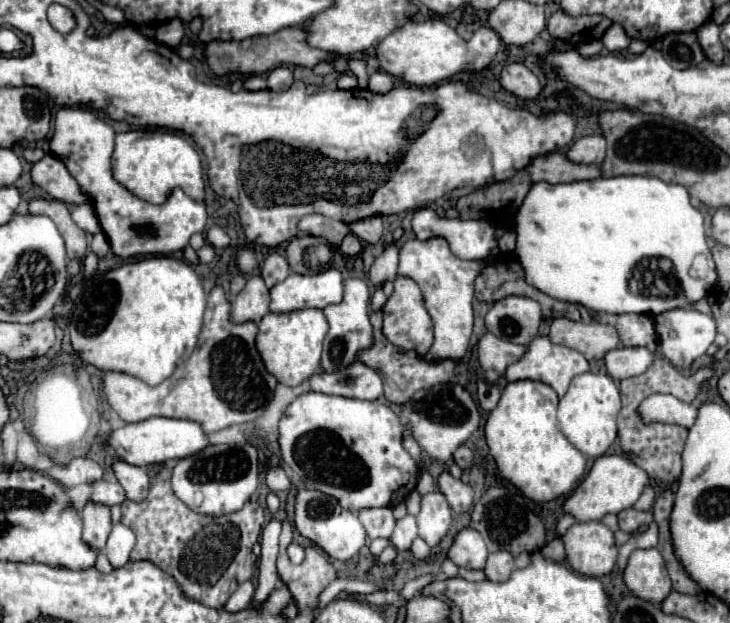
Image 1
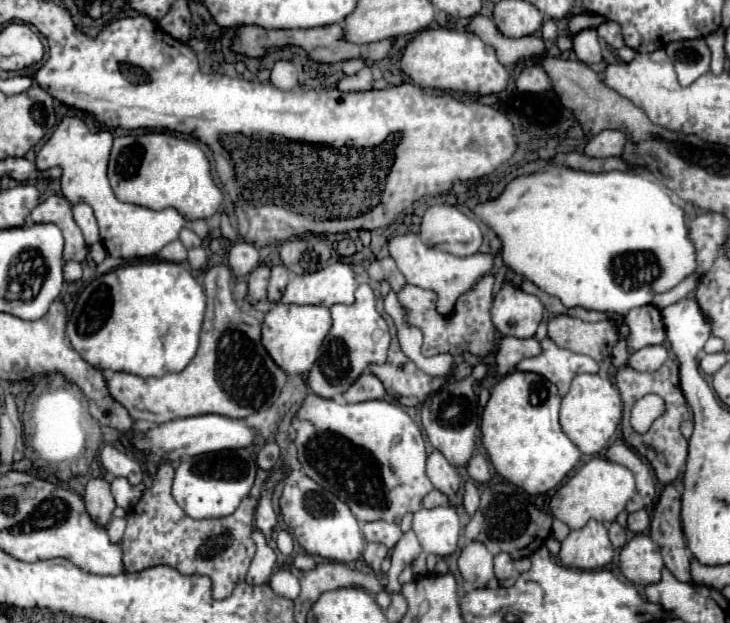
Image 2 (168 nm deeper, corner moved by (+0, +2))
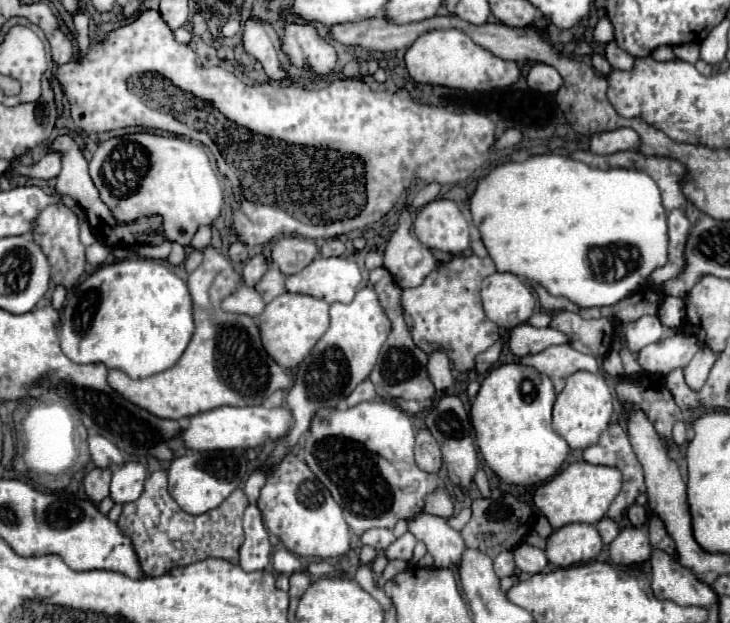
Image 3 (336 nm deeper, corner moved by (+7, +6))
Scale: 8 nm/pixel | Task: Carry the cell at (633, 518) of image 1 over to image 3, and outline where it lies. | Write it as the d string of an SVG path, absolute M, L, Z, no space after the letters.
M631 506L627 514L631 526L643 526L647 522L647 508L645 506Z

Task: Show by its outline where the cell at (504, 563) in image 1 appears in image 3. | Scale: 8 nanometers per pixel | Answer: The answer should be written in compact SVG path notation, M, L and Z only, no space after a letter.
M509 550L501 552L501 554L493 560L493 568L495 568L495 574L497 574L499 578L511 576L511 574L513 574L513 568L515 568L515 562L513 562L513 552L509 552Z

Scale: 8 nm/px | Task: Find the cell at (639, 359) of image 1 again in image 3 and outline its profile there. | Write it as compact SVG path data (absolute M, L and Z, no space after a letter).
M675 334L667 340L645 346L637 354L637 362L651 374L667 376L675 368L685 368L699 350L699 340L691 334Z

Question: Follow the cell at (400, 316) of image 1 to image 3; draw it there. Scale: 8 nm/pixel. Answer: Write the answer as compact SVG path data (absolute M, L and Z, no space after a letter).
M475 254L467 258L451 258L443 262L425 282L417 288L407 288L401 292L401 306L407 328L415 342L427 342L447 350L459 370L473 370L475 356L485 352L501 338L501 330L489 318L485 318L481 306L481 284L495 272L493 260L479 258Z

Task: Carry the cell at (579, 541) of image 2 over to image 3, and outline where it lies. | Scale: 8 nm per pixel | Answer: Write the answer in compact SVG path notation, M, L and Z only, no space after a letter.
M573 522L555 530L547 538L547 560L559 568L573 564L591 562L599 556L603 548L601 536L593 524Z

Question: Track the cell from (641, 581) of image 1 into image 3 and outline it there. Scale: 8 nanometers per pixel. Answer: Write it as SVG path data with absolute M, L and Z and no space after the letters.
M627 526L619 532L619 536L609 546L611 562L617 566L633 566L643 564L651 558L649 536L643 528Z

